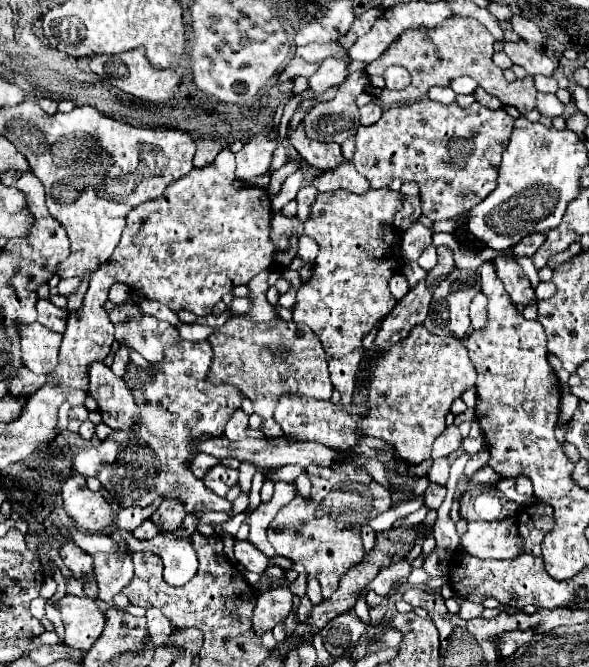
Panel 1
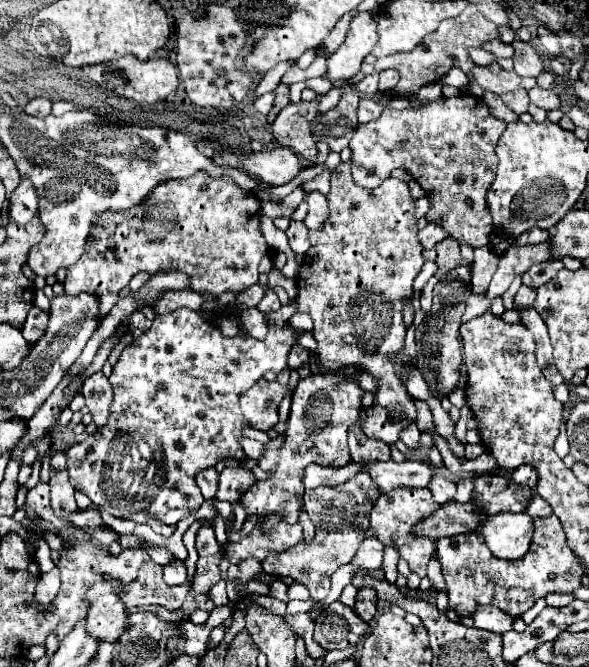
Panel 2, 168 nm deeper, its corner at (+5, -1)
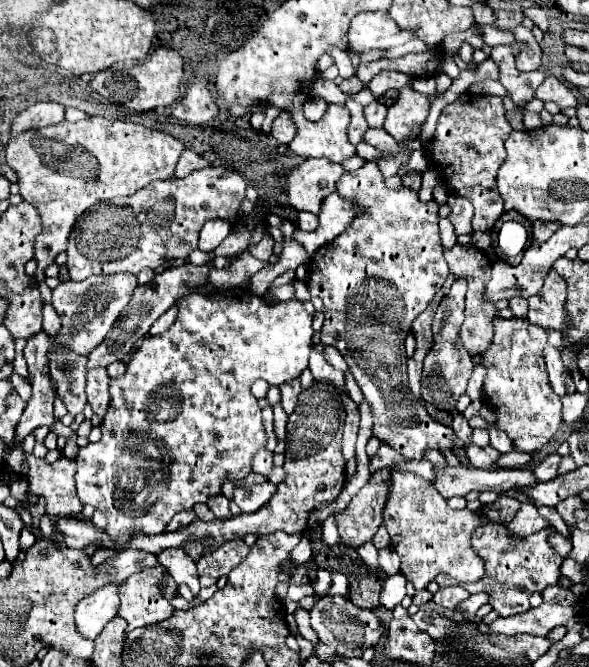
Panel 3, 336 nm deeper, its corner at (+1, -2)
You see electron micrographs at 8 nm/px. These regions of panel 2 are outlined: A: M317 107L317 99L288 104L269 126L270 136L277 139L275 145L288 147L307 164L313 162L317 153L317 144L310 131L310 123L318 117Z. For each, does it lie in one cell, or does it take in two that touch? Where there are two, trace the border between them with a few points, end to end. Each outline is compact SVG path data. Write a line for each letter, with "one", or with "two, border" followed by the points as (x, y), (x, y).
A: one

